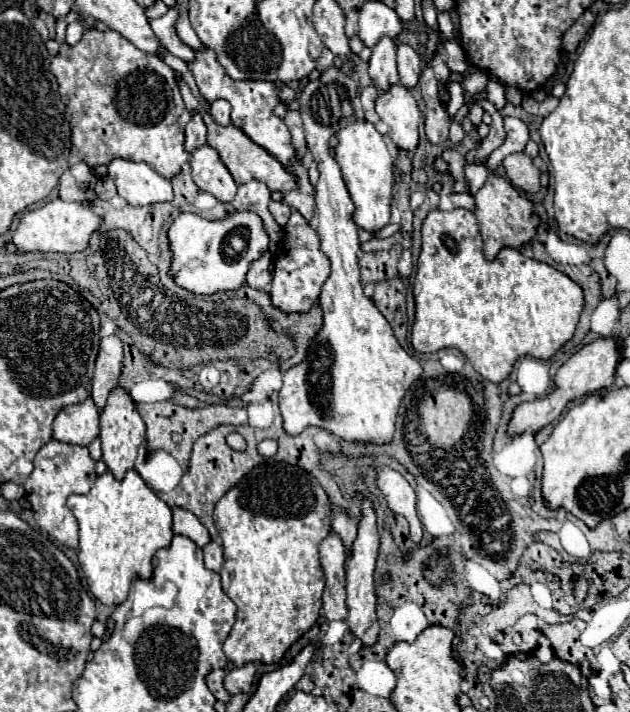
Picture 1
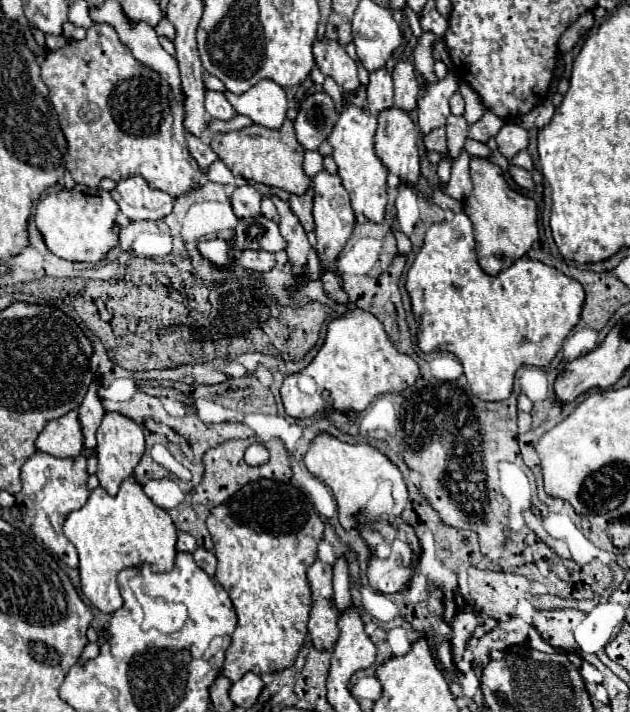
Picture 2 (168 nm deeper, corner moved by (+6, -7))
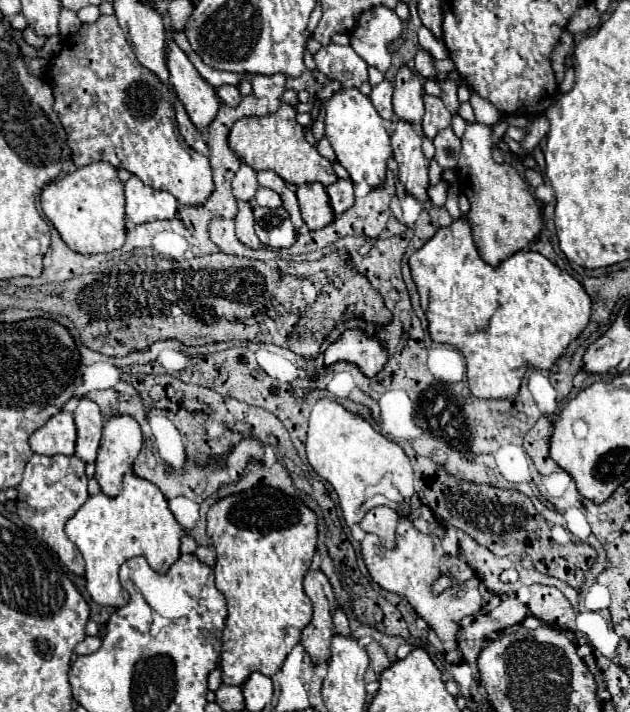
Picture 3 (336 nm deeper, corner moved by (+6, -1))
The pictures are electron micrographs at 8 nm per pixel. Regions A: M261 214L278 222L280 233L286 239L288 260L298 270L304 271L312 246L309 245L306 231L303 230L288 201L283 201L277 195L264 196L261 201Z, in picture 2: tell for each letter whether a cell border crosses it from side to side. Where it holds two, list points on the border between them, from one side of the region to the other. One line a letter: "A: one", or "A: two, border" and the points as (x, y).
A: two, border (270, 196), (269, 198), (276, 209), (279, 221)

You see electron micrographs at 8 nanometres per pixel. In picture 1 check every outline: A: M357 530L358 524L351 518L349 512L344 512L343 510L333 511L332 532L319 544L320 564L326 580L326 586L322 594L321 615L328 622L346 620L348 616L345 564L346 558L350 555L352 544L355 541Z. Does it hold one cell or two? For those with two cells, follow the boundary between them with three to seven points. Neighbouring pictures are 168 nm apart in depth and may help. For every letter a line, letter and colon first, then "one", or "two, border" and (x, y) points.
A: two, border (332, 531), (342, 540), (347, 555)

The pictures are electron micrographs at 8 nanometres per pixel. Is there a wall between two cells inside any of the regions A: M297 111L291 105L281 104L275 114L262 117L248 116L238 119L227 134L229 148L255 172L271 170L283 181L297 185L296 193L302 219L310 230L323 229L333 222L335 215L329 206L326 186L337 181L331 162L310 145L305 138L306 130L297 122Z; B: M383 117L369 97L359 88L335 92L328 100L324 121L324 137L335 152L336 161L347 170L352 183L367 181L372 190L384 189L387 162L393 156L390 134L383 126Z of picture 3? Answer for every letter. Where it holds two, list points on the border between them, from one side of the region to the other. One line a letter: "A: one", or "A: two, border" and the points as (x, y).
A: two, border (298, 186), (306, 182), (315, 181), (325, 186)
B: one

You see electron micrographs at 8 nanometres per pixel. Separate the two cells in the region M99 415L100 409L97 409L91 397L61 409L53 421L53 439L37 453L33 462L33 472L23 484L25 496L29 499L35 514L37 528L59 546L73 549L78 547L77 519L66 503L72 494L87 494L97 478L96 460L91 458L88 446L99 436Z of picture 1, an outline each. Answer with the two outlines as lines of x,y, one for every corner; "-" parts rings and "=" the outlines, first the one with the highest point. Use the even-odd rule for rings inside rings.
90,398
66,406
53,421
53,439
88,447
100,433
100,409
=
61,440
47,442
35,456
33,472
23,484
26,497
31,503
35,514
35,524
46,536
52,538
59,546
77,549
78,525
77,519
67,506
67,500
72,494
87,494
91,490
97,474
95,473
96,460
91,458
88,447
67,444

